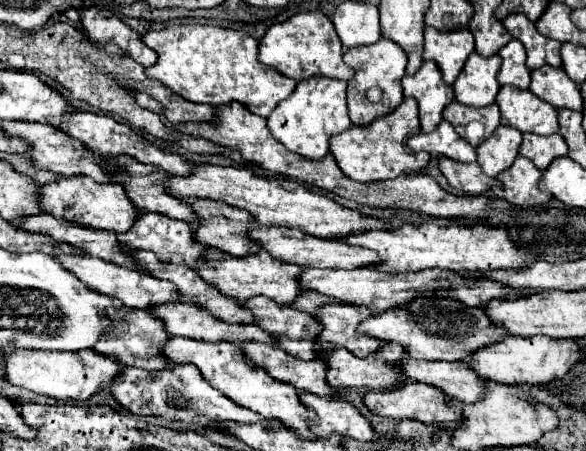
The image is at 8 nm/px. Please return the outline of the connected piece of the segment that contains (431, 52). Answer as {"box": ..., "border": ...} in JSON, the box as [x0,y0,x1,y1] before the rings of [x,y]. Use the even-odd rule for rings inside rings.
{"box":[423,27,475,85],"border":[[[425,27],[423,59],[425,61],[431,59],[439,65],[445,83],[453,85],[469,53],[473,51],[475,51],[475,43],[473,43],[473,35],[469,29],[439,31],[433,27]]]}

